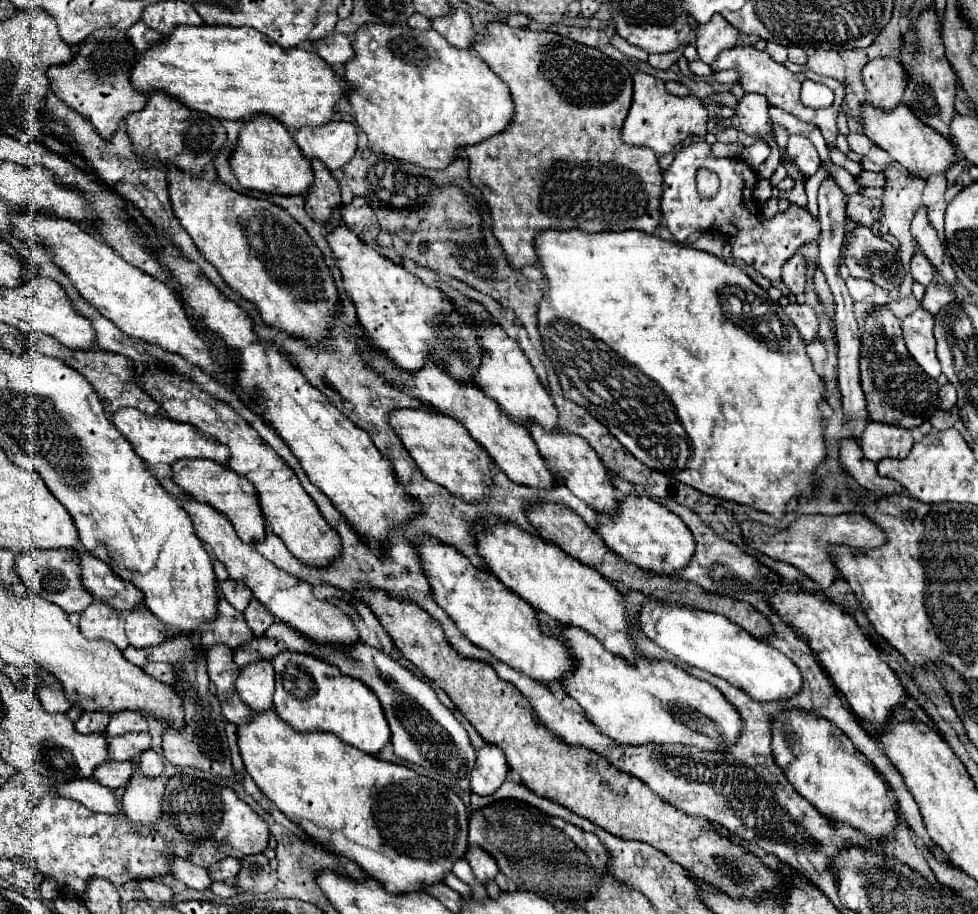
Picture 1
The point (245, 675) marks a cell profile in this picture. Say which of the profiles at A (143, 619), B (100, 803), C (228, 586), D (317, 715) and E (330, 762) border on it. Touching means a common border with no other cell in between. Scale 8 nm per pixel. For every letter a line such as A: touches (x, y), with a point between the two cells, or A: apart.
A: apart
B: apart
C: apart
D: touches (274, 682)
E: touches (263, 710)

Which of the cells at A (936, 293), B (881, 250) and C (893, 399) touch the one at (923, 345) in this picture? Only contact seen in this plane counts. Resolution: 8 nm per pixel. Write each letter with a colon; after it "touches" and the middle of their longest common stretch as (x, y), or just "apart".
A: touches (927, 311)
B: apart
C: touches (911, 355)

